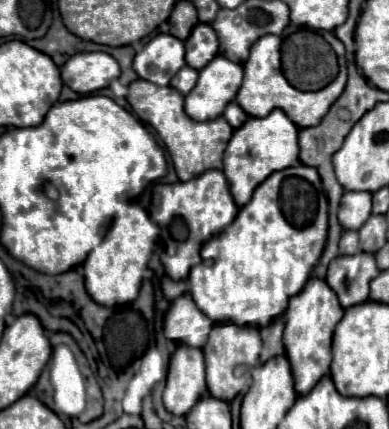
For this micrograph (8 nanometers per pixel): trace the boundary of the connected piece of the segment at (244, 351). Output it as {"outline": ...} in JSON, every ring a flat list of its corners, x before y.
{"outline":[[216,323,210,331,208,343,202,347,204,363,206,363,206,383,208,383,210,395,216,395,216,399,232,401,242,391,246,381,250,379,248,371,238,375,238,367,258,365,260,349,262,349,262,341,260,341,260,333,256,327,252,327,252,325,236,327,234,323,222,323,222,325]]}

